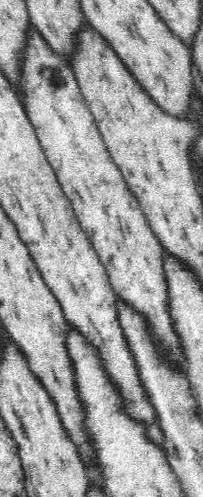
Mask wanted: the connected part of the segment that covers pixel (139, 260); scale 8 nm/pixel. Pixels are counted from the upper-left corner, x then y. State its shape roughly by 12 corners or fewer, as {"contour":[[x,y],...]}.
{"contour":[[34,27],[23,108],[104,264],[186,372],[165,251],[70,63]]}

